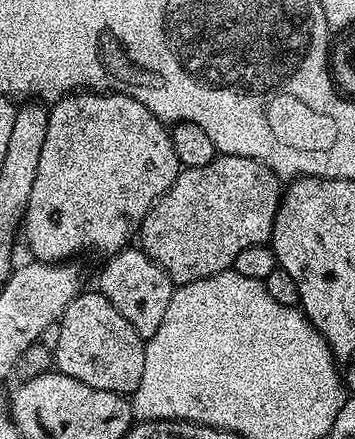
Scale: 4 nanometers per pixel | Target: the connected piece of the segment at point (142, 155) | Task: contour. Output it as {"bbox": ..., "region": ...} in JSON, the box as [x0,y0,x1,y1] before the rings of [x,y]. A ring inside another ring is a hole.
{"bbox":[22,92,181,264],"region":[[[77,92],[59,98],[57,102],[51,103],[48,111],[46,141],[42,143],[42,153],[38,156],[38,176],[34,176],[34,188],[30,188],[28,204],[24,208],[22,219],[22,238],[24,234],[29,248],[32,249],[31,257],[37,262],[63,264],[80,256],[76,254],[104,254],[103,256],[117,254],[118,251],[125,249],[131,243],[128,242],[131,238],[133,241],[137,237],[139,228],[144,223],[144,218],[150,212],[150,208],[176,183],[176,178],[181,169],[181,162],[174,152],[169,127],[159,118],[154,117],[142,104],[138,104],[138,100],[134,100],[125,94],[107,92]]]}

